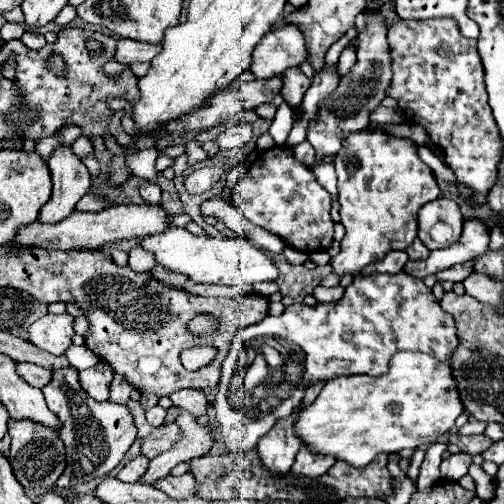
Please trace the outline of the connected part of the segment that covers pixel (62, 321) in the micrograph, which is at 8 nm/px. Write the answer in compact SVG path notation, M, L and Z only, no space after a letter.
M47 314L45 318L35 320L29 326L29 340L41 350L47 350L55 356L65 354L73 338L73 316L65 314Z

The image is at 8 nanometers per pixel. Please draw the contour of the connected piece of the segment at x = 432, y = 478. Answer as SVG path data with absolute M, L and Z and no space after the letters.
M433 444L433 446L427 448L417 480L419 491L430 492L431 488L440 480L439 466L443 452L445 452L445 444Z

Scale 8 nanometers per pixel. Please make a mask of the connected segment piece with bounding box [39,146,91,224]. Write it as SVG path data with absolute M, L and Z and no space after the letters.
M69 146L55 148L47 164L53 178L53 194L51 200L41 208L39 220L55 224L75 210L75 204L91 186L91 176Z

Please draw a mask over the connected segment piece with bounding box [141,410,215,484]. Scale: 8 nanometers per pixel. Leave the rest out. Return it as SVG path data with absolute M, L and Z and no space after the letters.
M183 410L179 414L179 418L175 420L175 424L181 428L179 440L173 444L171 450L161 452L157 458L151 460L149 470L141 478L143 484L151 484L159 478L165 478L173 466L177 466L181 462L189 462L199 456L205 456L213 448L215 438L213 438L211 430L207 426L201 426L197 422L197 418L191 416L189 412Z

